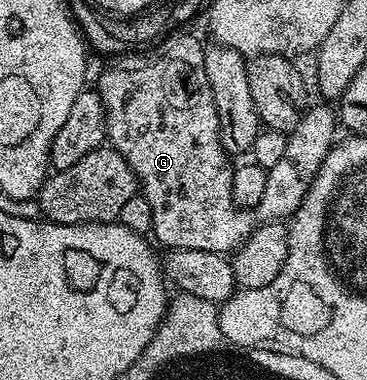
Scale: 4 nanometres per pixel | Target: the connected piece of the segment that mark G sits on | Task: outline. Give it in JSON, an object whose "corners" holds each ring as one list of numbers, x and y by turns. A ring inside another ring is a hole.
{"corners":[[176,31,164,38,151,50,152,57,144,57,148,55,132,55,127,58,125,65,112,65,100,77,100,86,98,92,102,103,104,104,104,127,106,130,106,141,111,148,118,150,122,155,122,159,126,159,126,163,130,163,130,167,134,171,138,182,139,192,150,203,150,208,154,210,154,227,151,231,153,238,157,237,162,244,165,245,165,250,173,249,189,249,190,251,214,251,231,255,239,249,240,245,252,234,258,222,265,221,284,221,291,219,298,211,298,207,302,207,302,199,306,199,306,191,310,191,310,183,314,183,314,175,318,175,318,171,322,167,322,163,326,159,326,155,332,150,333,145,337,144,338,136,336,137,336,129,338,130,338,113,335,108,332,109,331,104,320,103,324,105,313,104,302,115,300,122,288,134,288,142,286,143,286,152,283,153,282,159,278,162,278,167,274,167,268,174,268,186,266,187,266,195,264,201,258,203,255,209,240,209,234,203,232,198,232,186,226,183,226,169,224,173,224,160,226,154,220,148,219,142,220,132,218,131,218,111,214,111,214,95,210,91,210,79,206,79,206,59,204,51,206,48,205,42,200,42,192,33,184,33,186,31]]}

